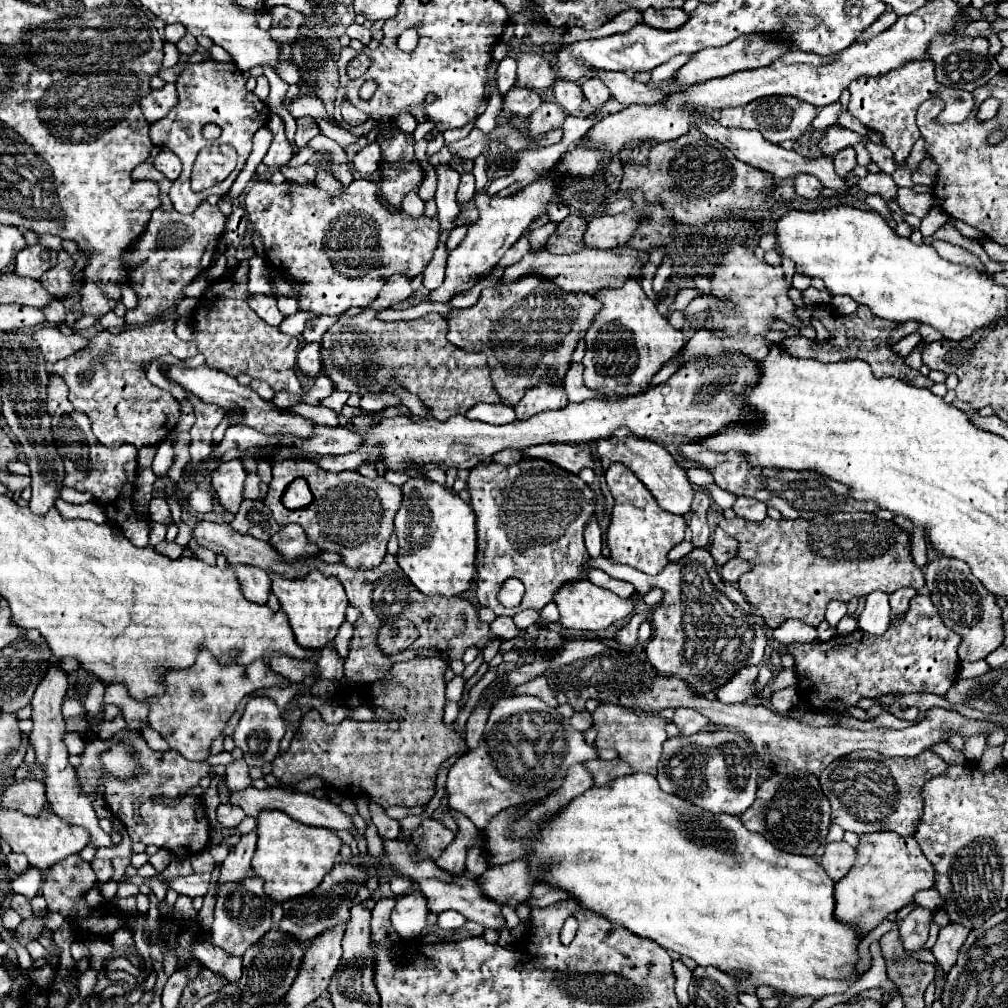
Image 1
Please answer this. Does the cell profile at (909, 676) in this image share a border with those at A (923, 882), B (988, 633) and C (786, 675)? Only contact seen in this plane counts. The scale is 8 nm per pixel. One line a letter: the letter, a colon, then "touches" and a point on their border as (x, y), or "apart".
A: apart
B: touches (946, 625)
C: touches (796, 675)

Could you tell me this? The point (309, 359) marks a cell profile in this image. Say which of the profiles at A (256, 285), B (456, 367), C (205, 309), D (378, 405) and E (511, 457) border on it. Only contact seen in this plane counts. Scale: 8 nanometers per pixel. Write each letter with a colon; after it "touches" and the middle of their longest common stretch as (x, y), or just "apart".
A: apart
B: touches (320, 356)
C: touches (296, 359)
D: apart
E: apart

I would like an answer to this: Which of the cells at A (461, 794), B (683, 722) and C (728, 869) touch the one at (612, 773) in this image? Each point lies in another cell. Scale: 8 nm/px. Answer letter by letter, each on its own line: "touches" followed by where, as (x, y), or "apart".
A: touches (589, 759)
B: apart
C: touches (613, 780)

